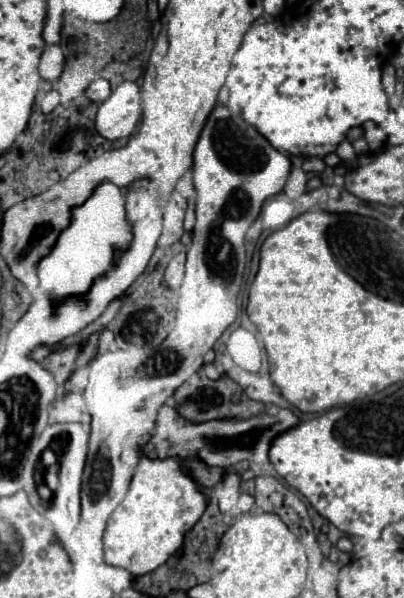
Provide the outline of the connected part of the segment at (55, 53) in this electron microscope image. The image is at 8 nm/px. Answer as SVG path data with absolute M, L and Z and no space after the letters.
M46 45L42 59L40 59L40 77L54 83L60 79L64 67L64 55L58 45Z

